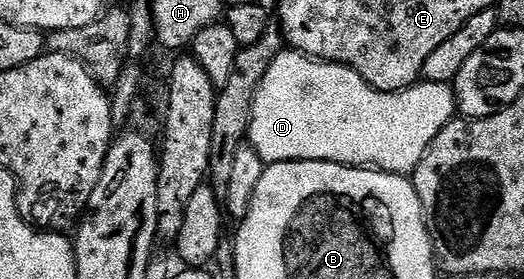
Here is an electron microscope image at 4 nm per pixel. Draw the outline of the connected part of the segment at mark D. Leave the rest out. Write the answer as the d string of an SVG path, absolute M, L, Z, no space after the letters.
M286 49L270 63L252 109L249 146L260 153L267 165L293 163L295 159L319 159L325 163L345 163L409 176L420 165L434 138L455 118L454 89L449 83L419 81L404 91L378 91L369 87L350 67L323 63Z

